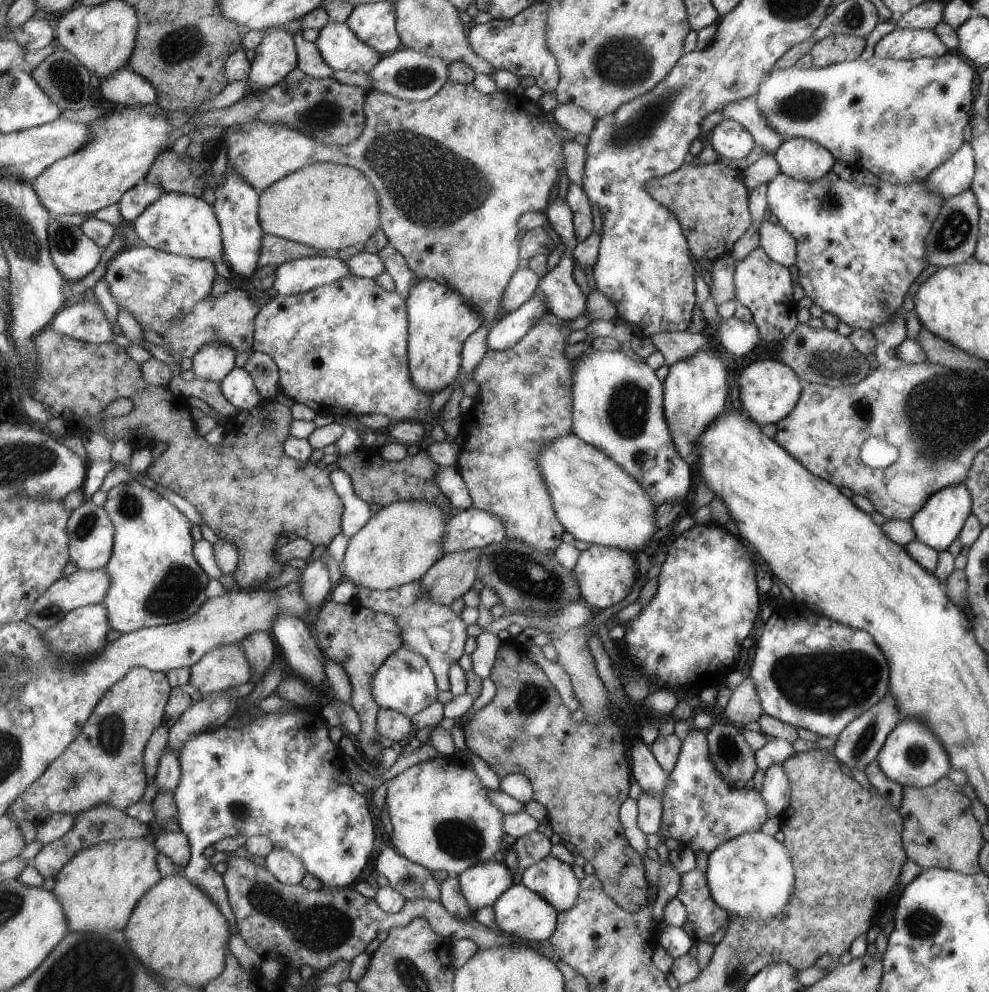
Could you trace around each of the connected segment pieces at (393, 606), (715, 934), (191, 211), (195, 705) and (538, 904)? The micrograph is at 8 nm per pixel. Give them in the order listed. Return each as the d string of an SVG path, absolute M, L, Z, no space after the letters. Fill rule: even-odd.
M420 580L403 583L387 590L371 590L365 587L356 588L355 601L371 610L390 615L395 624L400 628L400 639L402 646L407 650L421 655L430 664L430 668L435 673L435 682L438 683L439 690L448 690L450 687L448 681L448 670L451 663L455 663L463 654L463 644L467 640L466 624L459 615L451 611L449 605L442 605L438 602L428 599L428 596L422 591Z
M694 869L679 879L676 896L686 910L682 929L695 942L715 946L726 934L728 912L715 904L706 883L706 875Z
M175 191L163 192L132 221L140 244L192 259L209 259L212 262L223 259L221 227L212 206L205 203L201 196Z
M213 691L207 695L201 696L198 702L192 702L189 708L168 727L167 747L174 752L178 758L183 743L194 733L216 729L225 724L225 721L232 717L236 708L236 701L225 697L223 692Z
M516 880L505 892L502 892L492 907L494 923L498 928L506 936L519 940L532 941L533 943L543 942L551 936L558 922L559 912L546 899L542 899L534 891L523 886L519 880Z

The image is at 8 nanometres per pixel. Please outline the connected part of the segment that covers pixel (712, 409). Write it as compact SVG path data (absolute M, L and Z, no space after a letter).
M698 349L692 357L668 366L668 373L662 382L662 405L671 440L681 458L693 452L693 444L698 442L700 435L710 423L724 412L725 398L727 398L725 368L721 360L713 356L709 349L707 351Z

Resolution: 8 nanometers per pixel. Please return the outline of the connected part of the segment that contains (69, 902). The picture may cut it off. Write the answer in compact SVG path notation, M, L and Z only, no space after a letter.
M144 836L107 841L78 852L56 876L53 888L65 909L69 932L123 931L134 906L162 878L155 867L157 853Z

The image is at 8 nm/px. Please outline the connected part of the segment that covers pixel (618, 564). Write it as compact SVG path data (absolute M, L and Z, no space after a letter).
M591 545L579 553L579 558L571 571L578 581L582 602L598 612L621 602L629 594L629 590L635 582L637 566L635 566L633 558L629 556L629 552L625 552L625 550L617 547Z

